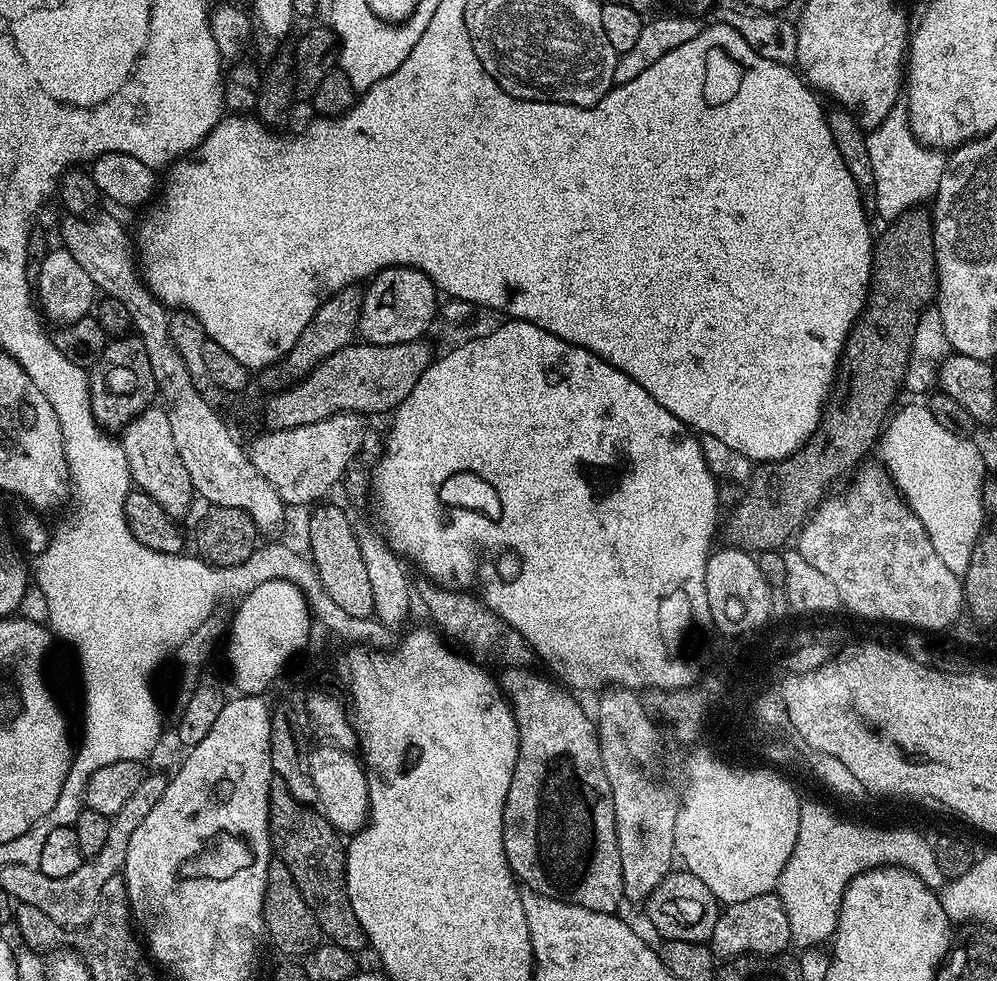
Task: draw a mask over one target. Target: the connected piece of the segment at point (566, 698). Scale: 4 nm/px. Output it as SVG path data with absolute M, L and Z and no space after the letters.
M506 668L498 676L500 689L508 698L508 705L512 708L516 725L520 731L520 749L518 750L518 758L516 759L514 774L510 782L510 790L506 794L504 817L502 818L502 838L504 839L508 865L512 868L513 876L525 889L540 892L543 896L559 896L562 900L570 900L573 904L589 908L595 912L615 913L620 900L623 901L625 899L624 883L622 882L622 858L618 850L612 787L610 786L610 778L606 778L604 759L600 753L600 738L596 735L593 717L591 715L588 717L584 713L583 706L575 700L577 697L571 691L565 690L559 683L549 679L547 675L544 675L545 677L535 676L534 673L535 671L532 668Z

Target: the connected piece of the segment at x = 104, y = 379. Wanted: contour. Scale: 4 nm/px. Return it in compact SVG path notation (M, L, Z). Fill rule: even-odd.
M129 334L109 339L108 345L104 347L102 358L98 358L98 362L92 365L88 372L88 385L94 418L99 422L100 427L109 433L119 433L137 414L149 407L157 393L149 355L146 354L146 347L143 346L140 337L136 334Z

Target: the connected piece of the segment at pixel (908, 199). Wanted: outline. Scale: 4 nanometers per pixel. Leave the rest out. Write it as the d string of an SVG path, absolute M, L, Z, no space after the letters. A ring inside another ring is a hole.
M903 107L893 108L877 128L867 133L867 138L870 166L874 166L874 182L870 188L876 191L876 208L884 222L896 220L912 208L927 205L935 197L946 167L945 153L927 148L914 138L908 125L908 113Z

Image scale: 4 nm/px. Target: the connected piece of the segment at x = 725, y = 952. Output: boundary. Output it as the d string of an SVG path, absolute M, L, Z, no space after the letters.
M775 891L758 894L758 898L746 898L746 902L727 905L716 919L710 941L713 953L720 958L735 958L745 954L779 956L787 953L791 944L787 912Z

